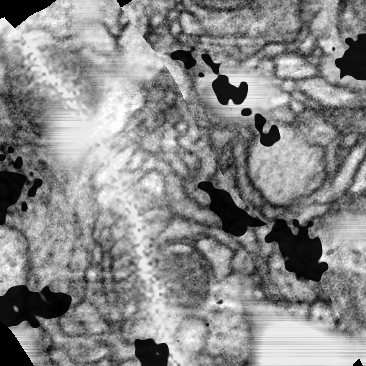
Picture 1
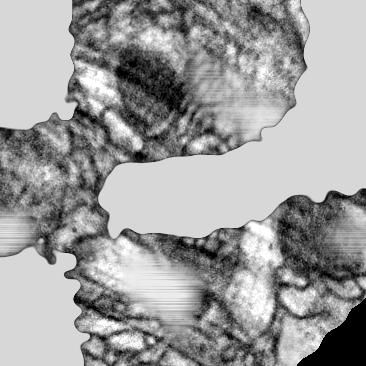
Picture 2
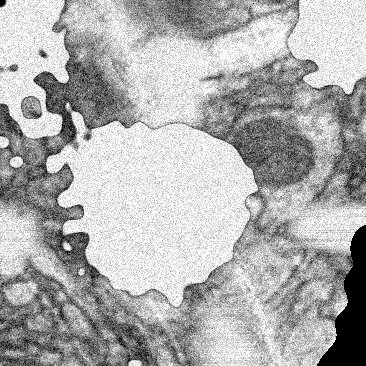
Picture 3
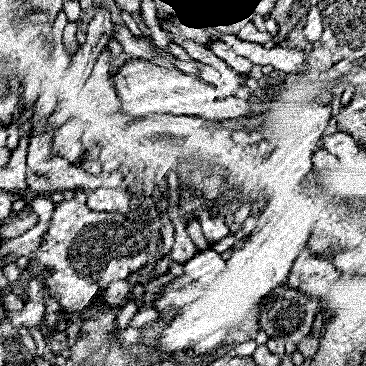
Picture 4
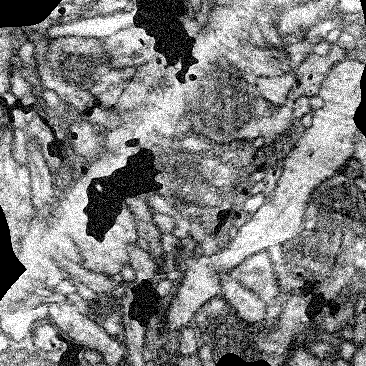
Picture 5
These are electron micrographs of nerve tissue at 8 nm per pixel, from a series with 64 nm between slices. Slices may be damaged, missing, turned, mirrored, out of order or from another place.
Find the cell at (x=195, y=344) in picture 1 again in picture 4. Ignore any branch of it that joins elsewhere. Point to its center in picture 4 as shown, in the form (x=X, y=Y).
(x=32, y=316)

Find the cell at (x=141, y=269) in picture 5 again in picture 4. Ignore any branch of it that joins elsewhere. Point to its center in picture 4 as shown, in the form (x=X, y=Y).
(x=231, y=108)

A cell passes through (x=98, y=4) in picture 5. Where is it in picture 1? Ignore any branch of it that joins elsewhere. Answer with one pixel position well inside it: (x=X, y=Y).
(x=320, y=318)

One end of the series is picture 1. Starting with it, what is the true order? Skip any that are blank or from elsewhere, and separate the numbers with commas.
1, 2, 4, 3, 5

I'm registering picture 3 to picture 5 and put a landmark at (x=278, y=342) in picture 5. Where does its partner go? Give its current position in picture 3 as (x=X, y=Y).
(x=91, y=45)

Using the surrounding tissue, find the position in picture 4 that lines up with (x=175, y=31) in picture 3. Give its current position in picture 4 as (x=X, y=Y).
(x=274, y=290)

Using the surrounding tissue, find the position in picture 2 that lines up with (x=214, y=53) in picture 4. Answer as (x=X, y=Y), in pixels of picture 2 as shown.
(x=109, y=334)

